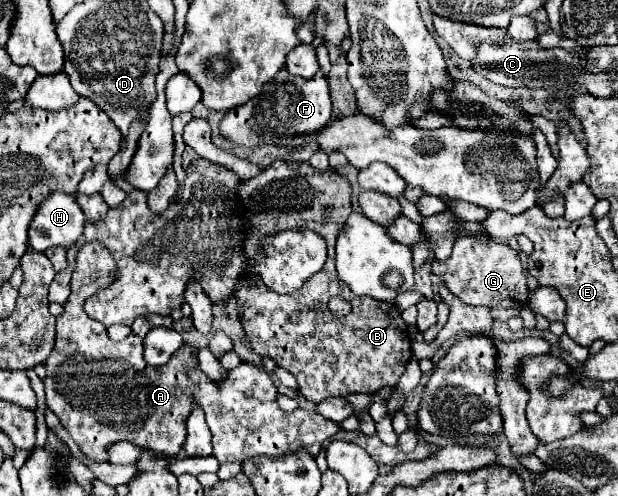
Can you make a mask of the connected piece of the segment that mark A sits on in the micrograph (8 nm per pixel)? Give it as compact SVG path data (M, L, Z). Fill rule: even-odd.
M88 242L80 248L76 256L76 268L72 272L72 294L68 302L64 304L64 314L56 318L56 346L52 354L46 360L46 378L44 378L44 390L46 390L46 406L60 418L62 426L70 432L82 454L94 462L108 462L108 446L120 440L128 440L136 446L148 448L156 454L164 456L176 456L186 440L186 420L192 412L192 406L200 406L206 414L208 428L212 432L214 442L214 458L224 462L244 462L252 456L272 456L278 458L288 452L296 450L308 450L314 458L318 456L322 444L332 438L340 424L326 420L318 412L308 412L302 408L296 408L294 412L284 412L276 404L278 390L272 382L272 376L256 368L252 364L240 364L234 370L228 370L226 378L220 382L210 380L202 370L198 362L198 348L190 344L182 344L180 350L170 358L164 366L148 366L144 362L144 346L142 338L130 334L122 342L110 340L104 324L88 318L84 314L84 302L90 298L90 294L104 290L104 286L110 286L116 278L116 260L112 254L100 246L100 242ZM60 338L64 338L64 354L80 354L80 358L60 358Z

